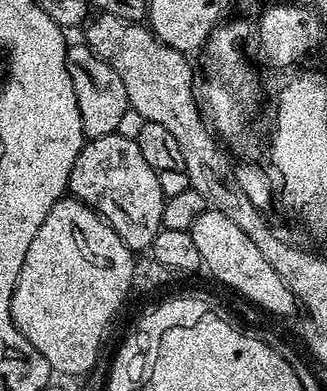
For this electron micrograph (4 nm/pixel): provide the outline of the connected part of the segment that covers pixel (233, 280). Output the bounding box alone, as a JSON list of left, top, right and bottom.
[191,209,298,315]

